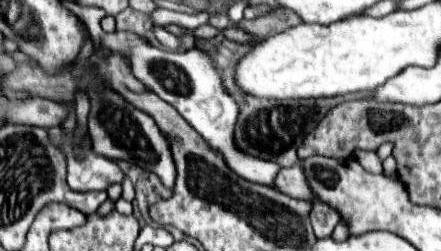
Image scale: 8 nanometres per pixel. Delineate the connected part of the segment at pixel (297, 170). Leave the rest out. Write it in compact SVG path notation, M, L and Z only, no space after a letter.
M296 164L292 168L284 168L278 174L276 190L284 192L286 196L294 196L298 200L308 200L308 202L316 200L316 196L312 196L312 188L308 188L308 180L306 180L300 164Z

